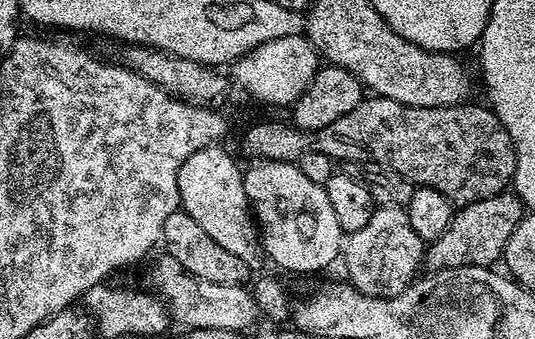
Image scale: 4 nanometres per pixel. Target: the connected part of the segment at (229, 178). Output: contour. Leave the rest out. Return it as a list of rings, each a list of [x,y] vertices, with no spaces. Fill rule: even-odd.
[[[221,148],[199,150],[191,154],[178,172],[178,192],[180,206],[214,240],[214,244],[226,248],[238,256],[249,268],[256,268],[262,259],[262,243],[255,217],[248,205],[242,166],[239,166]]]

